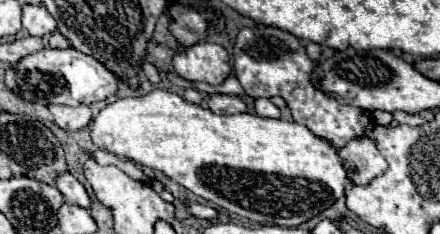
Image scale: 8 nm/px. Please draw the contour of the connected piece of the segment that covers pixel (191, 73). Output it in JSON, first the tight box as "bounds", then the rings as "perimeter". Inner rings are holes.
{"bounds":[172,42,230,84],"perimeter":[[[198,42],[172,58],[174,72],[190,82],[206,82],[206,84],[220,84],[230,74],[228,52],[210,42]]]}

